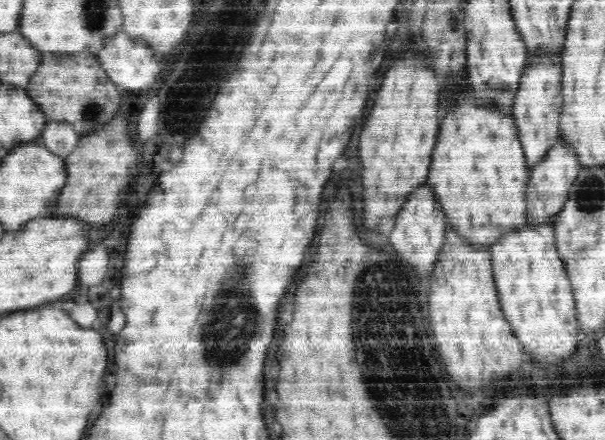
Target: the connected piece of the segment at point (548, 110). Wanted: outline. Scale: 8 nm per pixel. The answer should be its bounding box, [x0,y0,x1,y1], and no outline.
[512,56,563,166]

